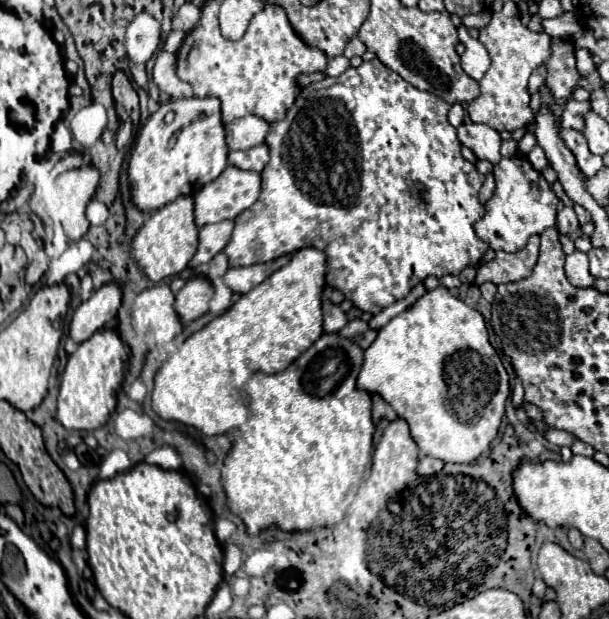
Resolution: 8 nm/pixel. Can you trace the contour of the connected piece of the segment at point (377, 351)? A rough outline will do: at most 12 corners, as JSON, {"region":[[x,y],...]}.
{"region":[[442,285],[378,331],[358,387],[420,453],[472,463],[506,415],[482,313]]}

